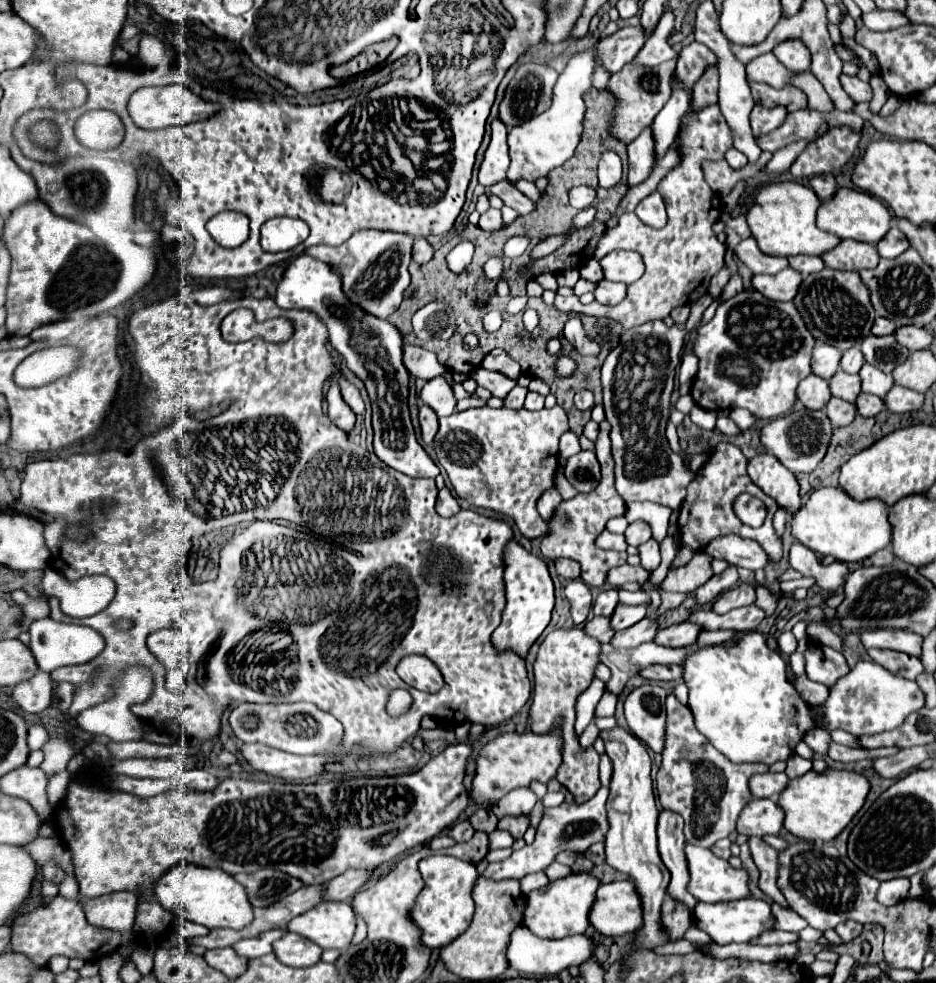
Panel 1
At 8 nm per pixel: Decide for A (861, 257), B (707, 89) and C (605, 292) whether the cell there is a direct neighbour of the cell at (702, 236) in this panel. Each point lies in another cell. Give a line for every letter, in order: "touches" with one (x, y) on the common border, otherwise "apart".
A: apart
B: touches (703, 108)
C: touches (614, 304)

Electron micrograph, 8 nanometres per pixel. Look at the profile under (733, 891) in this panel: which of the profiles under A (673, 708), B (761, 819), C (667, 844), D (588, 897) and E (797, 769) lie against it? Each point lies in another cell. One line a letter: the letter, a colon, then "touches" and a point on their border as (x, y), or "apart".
A: touches (698, 845)
B: apart
C: touches (688, 875)
D: apart
E: apart

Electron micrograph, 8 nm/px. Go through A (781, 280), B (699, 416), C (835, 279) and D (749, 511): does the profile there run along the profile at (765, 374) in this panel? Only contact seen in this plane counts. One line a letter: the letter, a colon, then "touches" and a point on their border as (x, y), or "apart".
A: touches (770, 297)
B: touches (707, 409)
C: touches (804, 322)
D: apart

